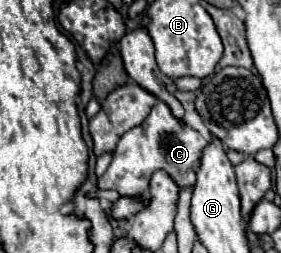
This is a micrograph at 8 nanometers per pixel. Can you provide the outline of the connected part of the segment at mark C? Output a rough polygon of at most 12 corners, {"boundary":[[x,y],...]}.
{"boundary":[[158,102],[120,138],[98,188],[148,192],[196,182],[204,140]]}

